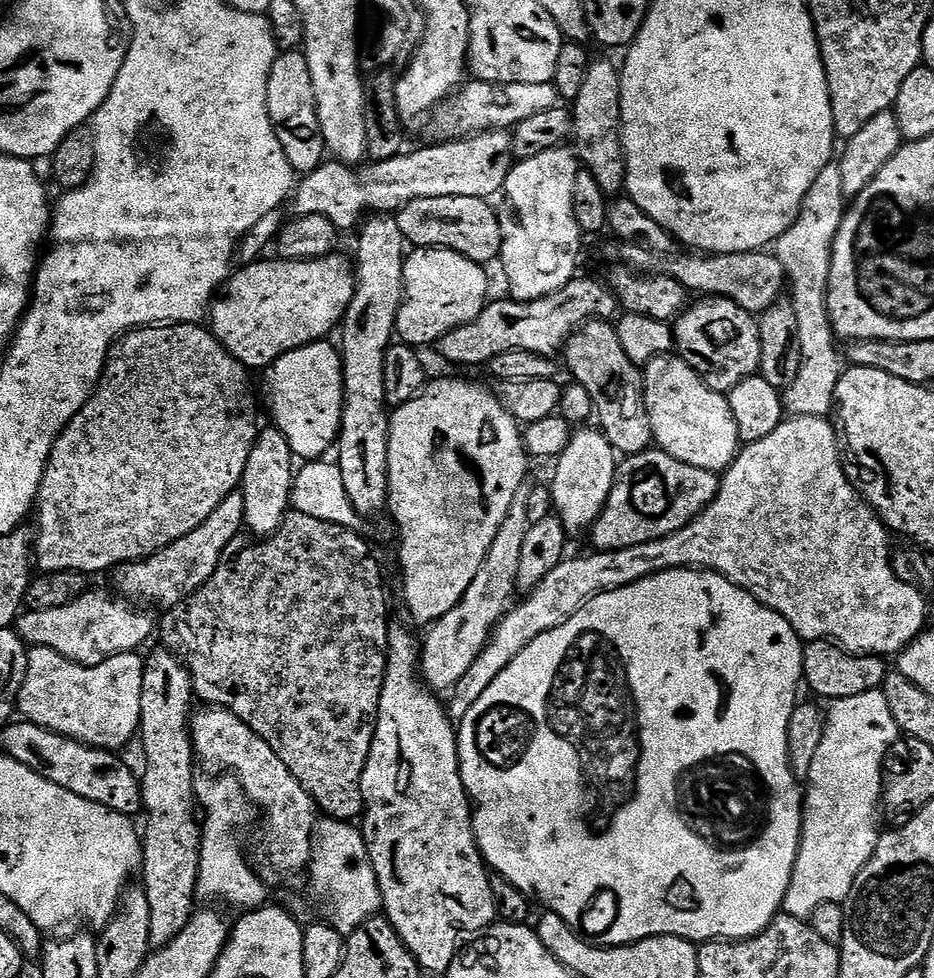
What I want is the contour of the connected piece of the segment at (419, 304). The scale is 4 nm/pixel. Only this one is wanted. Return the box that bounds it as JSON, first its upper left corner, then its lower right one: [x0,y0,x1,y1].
[396,248,489,346]

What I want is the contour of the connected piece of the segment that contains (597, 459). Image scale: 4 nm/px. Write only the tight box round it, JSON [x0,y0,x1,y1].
[552,426,618,533]

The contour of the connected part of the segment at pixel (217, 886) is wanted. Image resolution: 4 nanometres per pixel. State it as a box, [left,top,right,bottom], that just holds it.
[196,775,270,910]

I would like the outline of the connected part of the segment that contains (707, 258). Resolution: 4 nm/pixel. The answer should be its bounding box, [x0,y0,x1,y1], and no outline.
[659,250,786,314]

